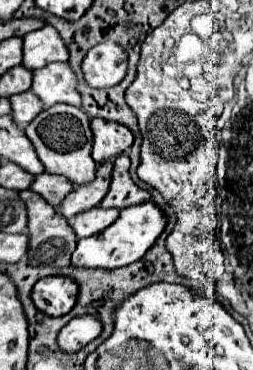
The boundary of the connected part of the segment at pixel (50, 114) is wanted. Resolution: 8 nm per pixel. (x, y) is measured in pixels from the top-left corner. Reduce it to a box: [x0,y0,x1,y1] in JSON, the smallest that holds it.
[25,104,97,186]

